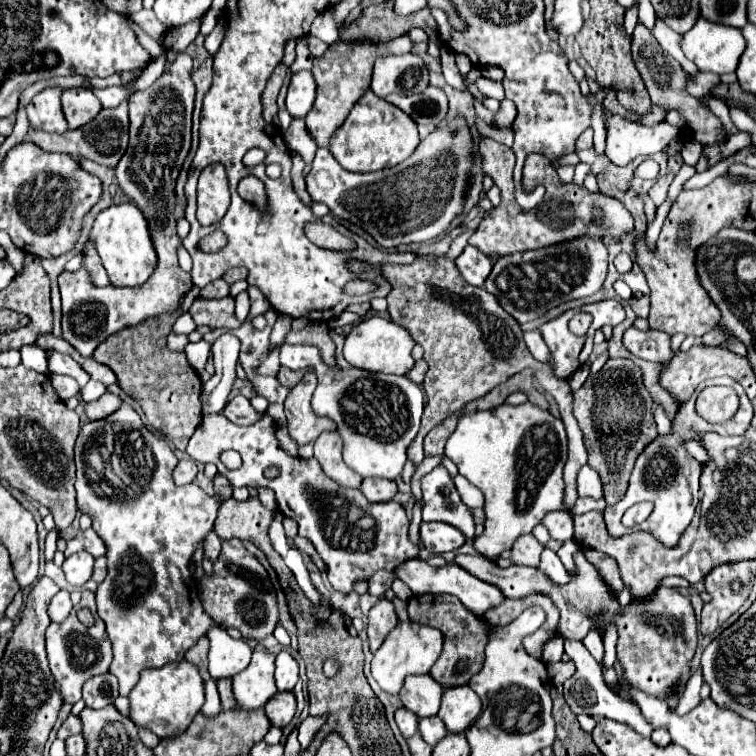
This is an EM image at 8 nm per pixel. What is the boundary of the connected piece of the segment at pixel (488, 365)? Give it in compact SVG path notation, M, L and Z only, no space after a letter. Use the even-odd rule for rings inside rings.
M439 256L435 260L415 258L415 262L407 266L387 264L383 266L383 274L393 286L391 294L387 296L391 320L407 328L411 338L423 346L425 350L423 358L429 364L429 370L423 380L427 404L423 410L421 428L415 440L407 448L407 458L413 462L413 466L417 468L425 458L423 438L431 428L439 426L447 416L459 412L465 404L485 396L489 390L503 384L515 372L521 372L523 368L531 366L539 374L543 388L557 400L561 420L569 434L569 460L563 472L565 505L568 511L579 498L575 484L577 472L581 470L583 464L587 464L583 436L571 412L569 384L565 380L551 376L551 368L547 368L545 364L535 362L535 358L527 352L527 346L523 344L523 330L517 324L517 320L511 318L507 312L503 312L495 296L491 296L483 286L477 288L467 284L455 266L455 260L447 256Z

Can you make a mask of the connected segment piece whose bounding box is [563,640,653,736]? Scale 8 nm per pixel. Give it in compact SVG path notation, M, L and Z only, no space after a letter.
M565 640L565 652L569 654L569 658L575 662L577 666L577 672L575 672L575 678L571 682L565 682L563 688L565 688L565 700L569 704L569 708L575 712L575 714L591 714L591 716L603 716L603 718L611 718L624 724L627 724L643 734L643 736L651 736L653 728L651 724L647 724L647 720L643 718L641 710L637 704L633 704L631 700L623 698L623 696L615 696L607 686L605 686L605 680L603 680L603 674L601 674L601 666L595 662L595 658L589 654L589 650L577 642L577 640Z

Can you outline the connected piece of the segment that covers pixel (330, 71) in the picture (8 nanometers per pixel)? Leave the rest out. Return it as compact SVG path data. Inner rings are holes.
M407 34L393 38L389 42L375 42L375 44L371 44L369 40L355 42L355 44L337 40L327 48L327 52L321 58L315 58L311 72L317 82L317 98L315 98L311 112L305 116L305 124L319 148L329 148L329 140L335 134L335 130L341 128L341 124L345 122L353 104L369 90L372 65L377 56L405 54L405 52L411 52L411 46L413 46L413 42L409 40Z

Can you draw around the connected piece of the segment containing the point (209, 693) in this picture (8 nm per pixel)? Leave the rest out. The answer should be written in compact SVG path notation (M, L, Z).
M207 680L205 682L205 704L203 704L201 712L205 716L217 716L221 712L221 700L219 700L219 692L217 692L215 680Z

